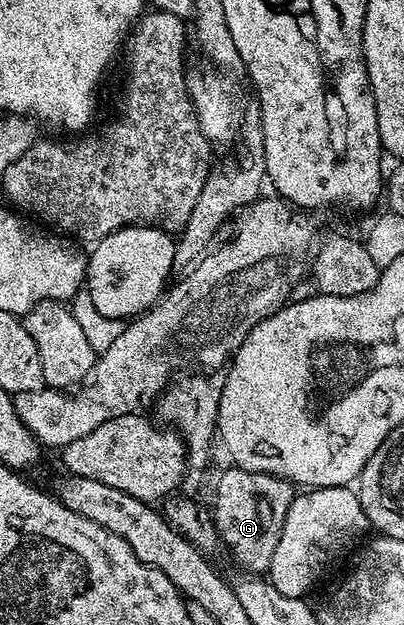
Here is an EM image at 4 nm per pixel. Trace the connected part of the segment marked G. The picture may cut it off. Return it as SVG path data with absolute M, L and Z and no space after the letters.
M230 466L219 478L214 488L212 519L221 543L230 547L230 556L246 571L243 573L269 573L272 554L276 554L284 530L284 518L295 495L295 485L289 480L281 480L272 474L249 472L237 466Z

